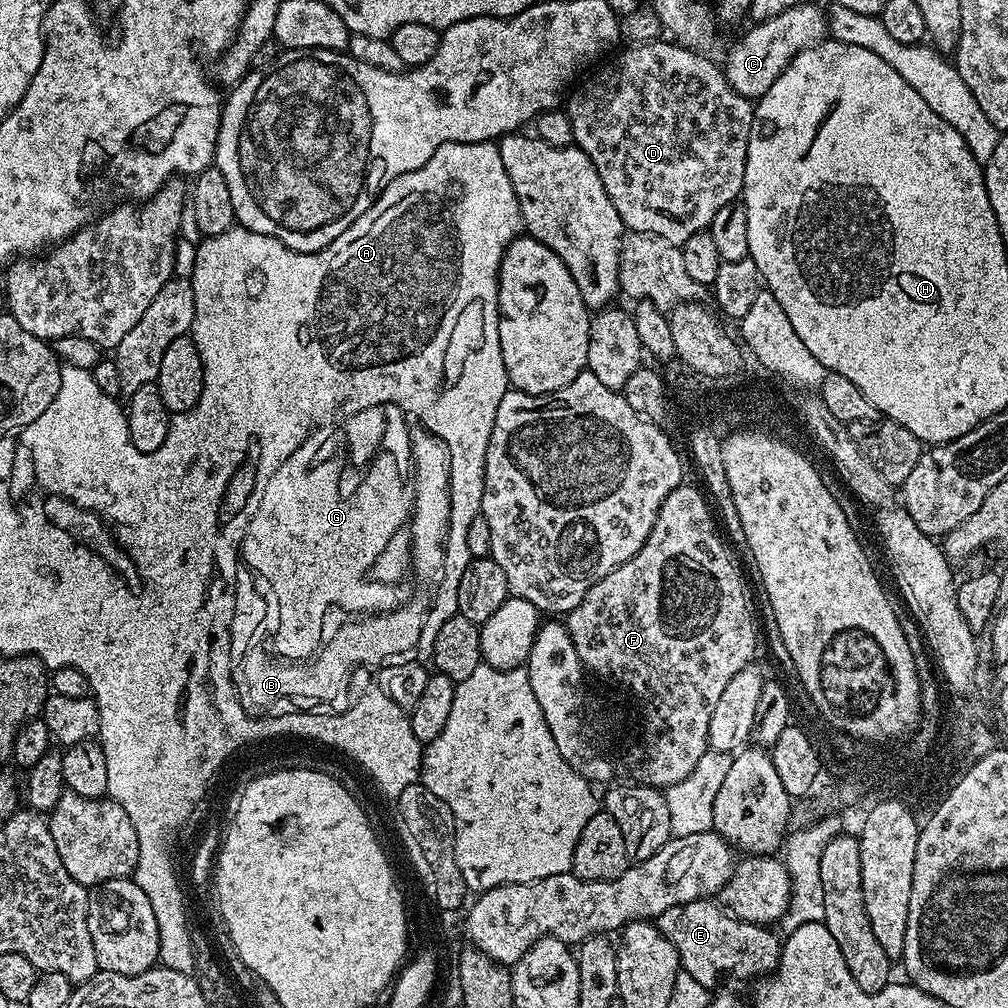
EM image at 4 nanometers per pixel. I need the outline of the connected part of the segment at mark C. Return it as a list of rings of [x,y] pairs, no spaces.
[[[802,2],[782,14],[769,20],[762,20],[751,25],[753,28],[728,52],[728,61],[723,61],[722,71],[728,79],[728,85],[740,96],[753,102],[760,99],[770,86],[790,66],[792,59],[812,44],[825,39],[828,22],[823,7],[815,8],[808,2]]]

